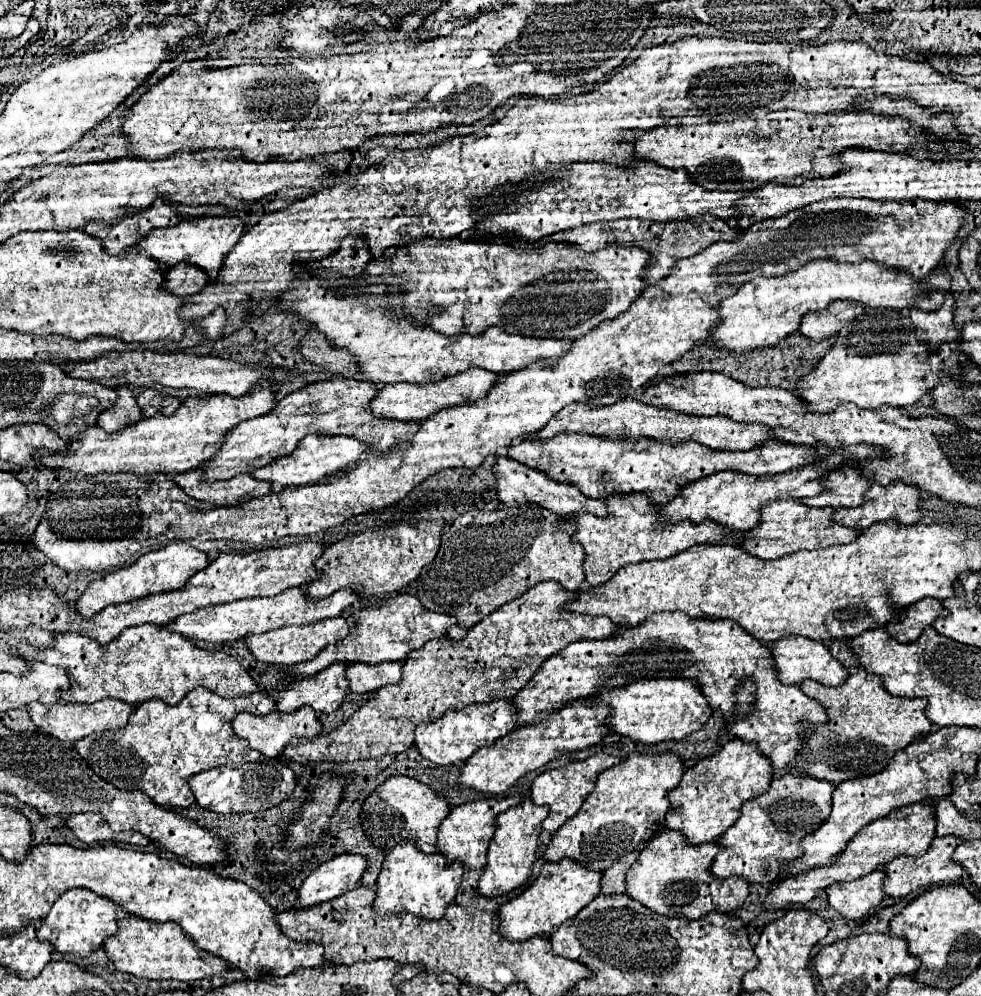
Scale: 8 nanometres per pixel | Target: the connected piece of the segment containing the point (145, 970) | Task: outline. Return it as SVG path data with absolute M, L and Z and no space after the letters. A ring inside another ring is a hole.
M125 916L119 918L119 930L105 940L105 950L117 970L129 972L139 978L149 978L149 980L201 980L201 978L211 978L217 972L229 970L229 964L221 958L209 956L207 952L201 952L193 948L193 942L189 936L183 934L181 926L175 922L153 922L145 920L139 916Z

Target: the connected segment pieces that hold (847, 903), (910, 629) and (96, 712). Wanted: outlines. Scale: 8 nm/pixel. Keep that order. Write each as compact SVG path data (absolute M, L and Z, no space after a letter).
M879 868L875 872L871 872L869 876L863 876L859 880L853 882L839 882L839 884L831 884L825 892L827 892L827 902L845 918L849 920L861 920L863 916L867 916L871 912L871 908L877 908L879 902L883 900L883 878L885 872Z
M923 598L919 602L909 604L897 622L889 622L885 630L897 640L897 642L911 642L917 640L919 634L933 624L935 618L947 616L949 612L943 608L941 600L937 598Z
M101 700L101 702L93 702L93 704L67 704L67 702L57 702L55 706L45 706L41 702L31 702L29 706L29 716L33 720L33 724L43 730L45 734L51 734L59 740L69 740L69 742L77 742L93 732L101 732L101 730L117 730L121 726L127 724L127 716L133 714L133 706L121 702L121 700Z

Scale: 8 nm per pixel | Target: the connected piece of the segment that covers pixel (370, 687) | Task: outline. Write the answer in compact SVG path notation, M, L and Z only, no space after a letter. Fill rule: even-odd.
M383 662L377 666L349 664L347 680L353 692L375 692L387 684L397 684L397 680L401 680L401 662Z

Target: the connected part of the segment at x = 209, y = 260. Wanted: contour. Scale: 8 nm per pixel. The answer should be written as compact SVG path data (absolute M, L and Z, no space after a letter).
M191 218L179 222L177 226L157 228L149 232L145 238L137 242L137 248L165 268L173 268L179 262L187 262L205 270L209 280L215 280L217 270L221 266L219 260L227 256L227 252L239 242L243 232L245 232L245 224L233 218Z

